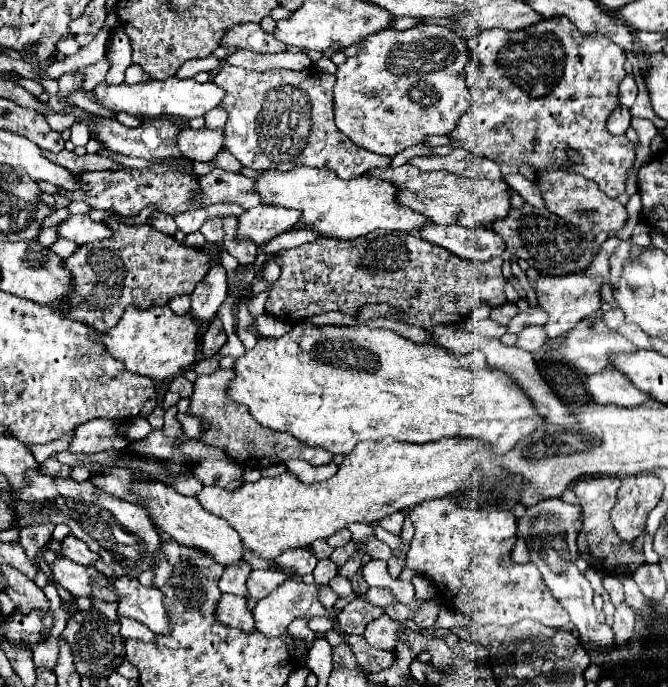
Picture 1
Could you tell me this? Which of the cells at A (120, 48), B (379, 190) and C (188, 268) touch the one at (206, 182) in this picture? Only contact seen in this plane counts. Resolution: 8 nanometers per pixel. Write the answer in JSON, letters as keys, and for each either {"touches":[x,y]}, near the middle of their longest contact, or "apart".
{"A":"apart","B":{"touches":[255,191]},"C":"apart"}

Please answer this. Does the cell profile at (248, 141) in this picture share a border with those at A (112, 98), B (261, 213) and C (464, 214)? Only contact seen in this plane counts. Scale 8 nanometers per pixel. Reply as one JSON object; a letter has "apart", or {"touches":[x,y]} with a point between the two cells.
{"A":{"touches":[222,89]},"B":"apart","C":{"touches":[377,168]}}

